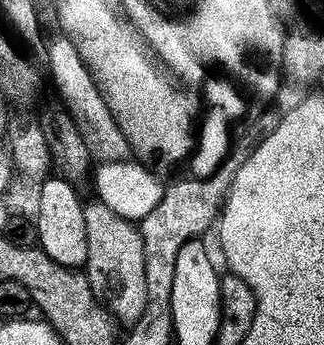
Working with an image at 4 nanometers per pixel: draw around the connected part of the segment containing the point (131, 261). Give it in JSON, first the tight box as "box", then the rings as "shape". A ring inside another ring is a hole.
{"box":[82,199,146,327],"shape":[[[95,199],[85,204],[84,218],[86,219],[86,263],[82,269],[90,283],[90,291],[94,291],[101,305],[121,326],[131,327],[140,318],[142,311],[146,311],[146,259],[142,251],[140,230],[133,222],[114,215],[110,207]]]}

